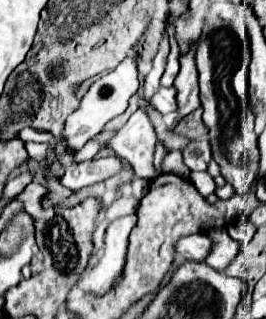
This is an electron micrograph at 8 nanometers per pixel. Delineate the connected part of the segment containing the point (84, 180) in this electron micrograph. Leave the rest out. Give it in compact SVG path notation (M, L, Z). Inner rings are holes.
M56 137L56 155L58 155L60 163L68 165L68 169L60 181L70 191L78 191L82 187L88 187L88 185L108 179L110 175L118 173L124 163L116 155L110 155L104 159L94 159L94 161L84 161L84 163L74 163L74 155L66 155L66 149L62 147L60 137Z

